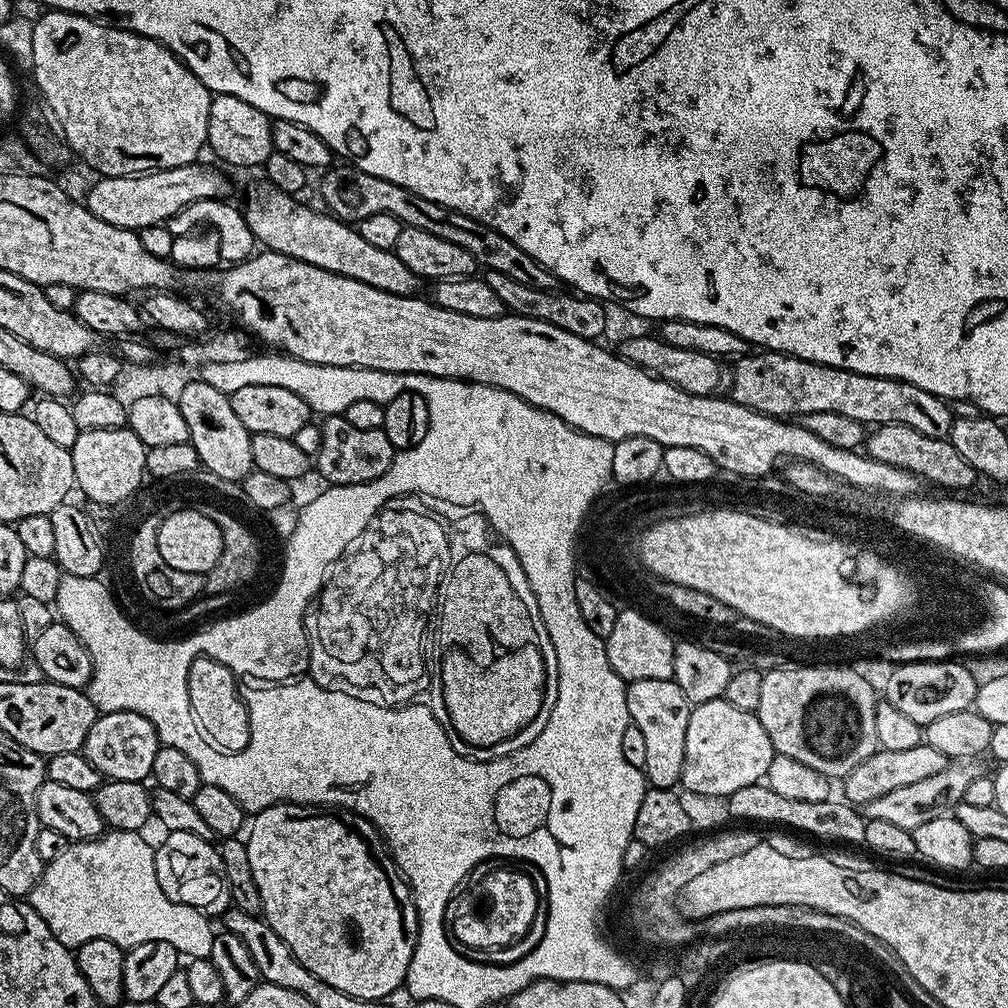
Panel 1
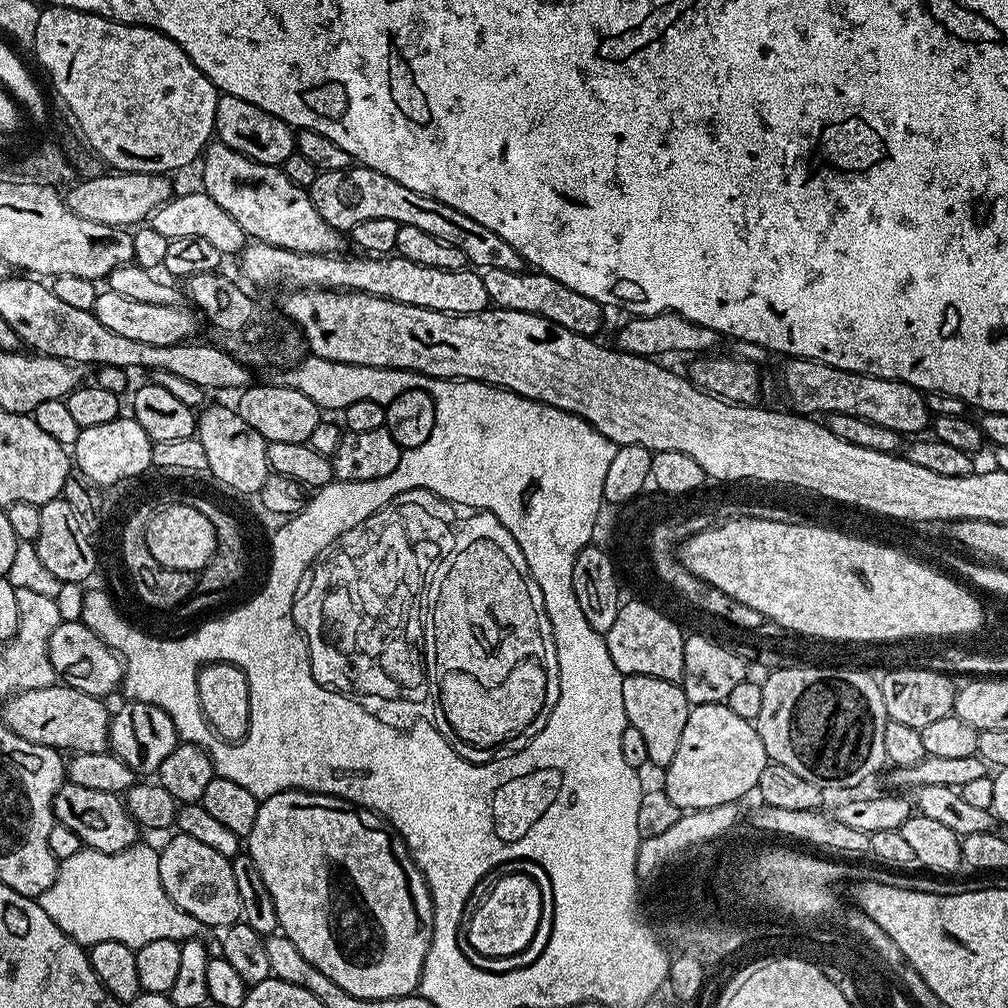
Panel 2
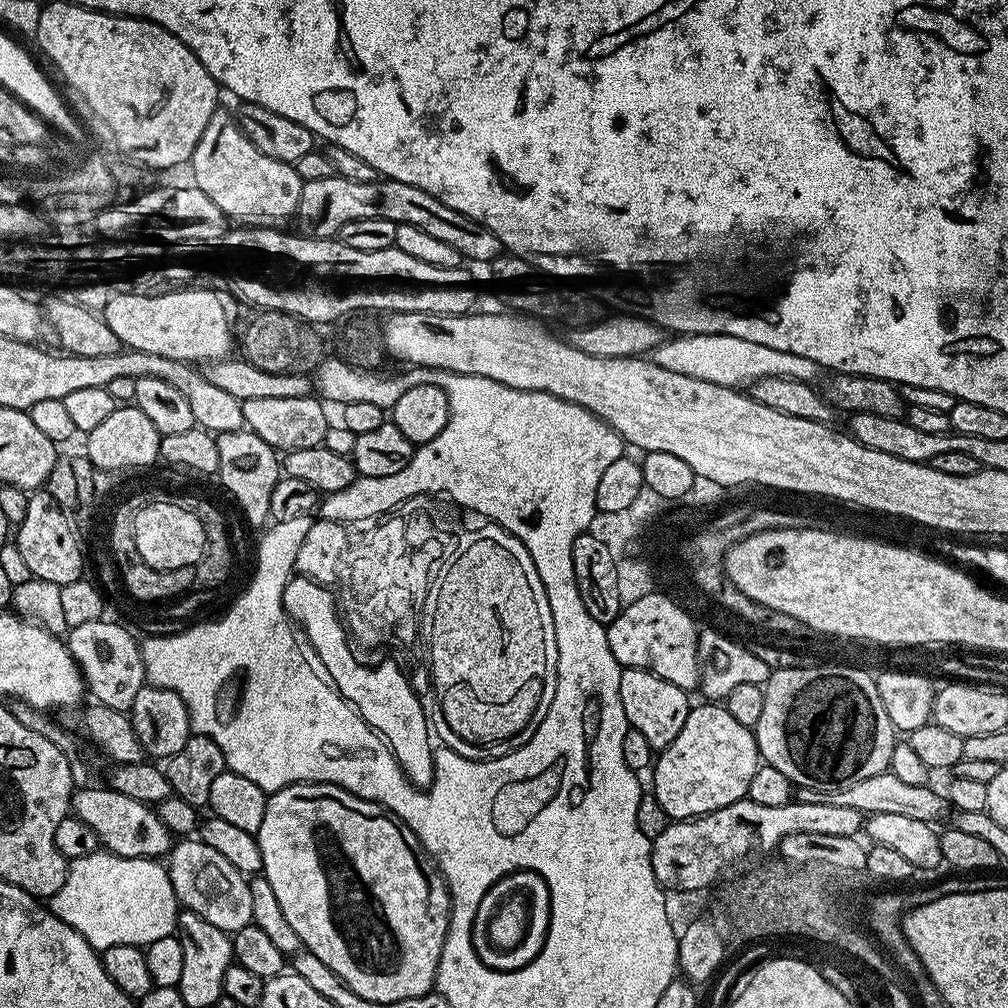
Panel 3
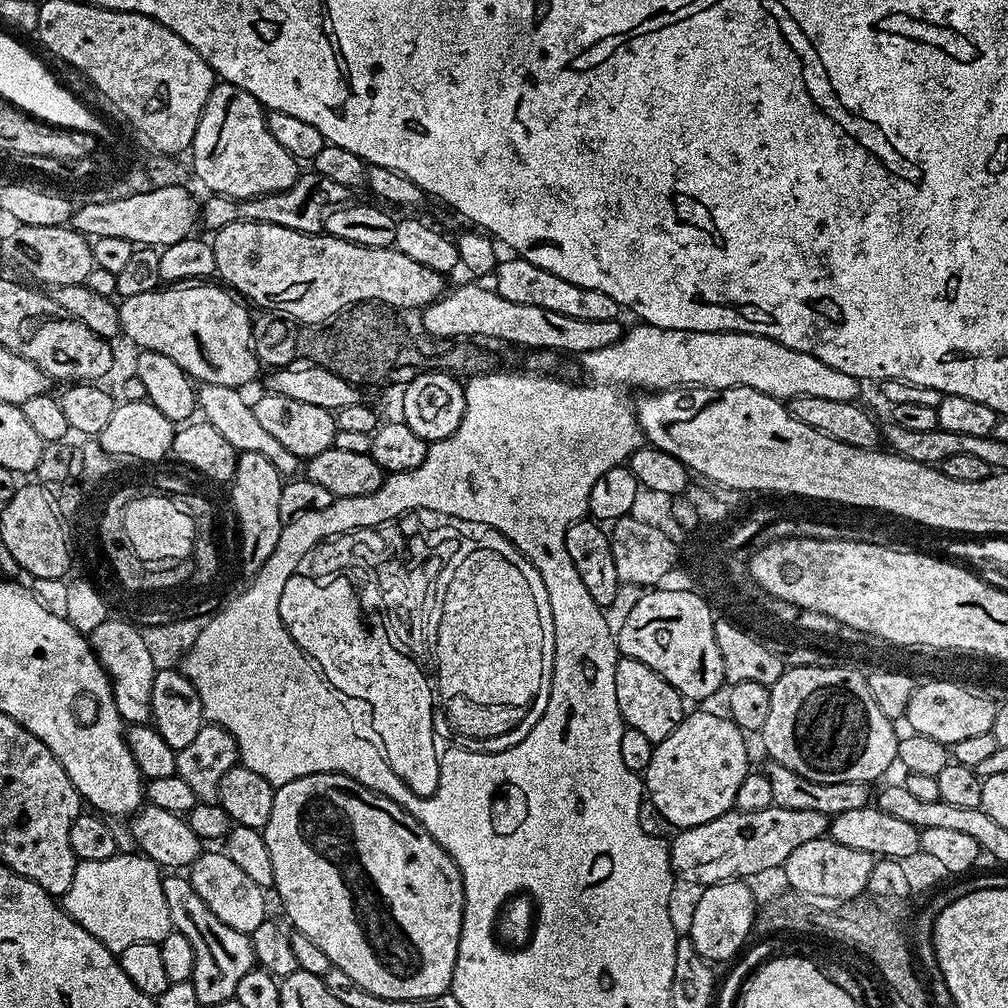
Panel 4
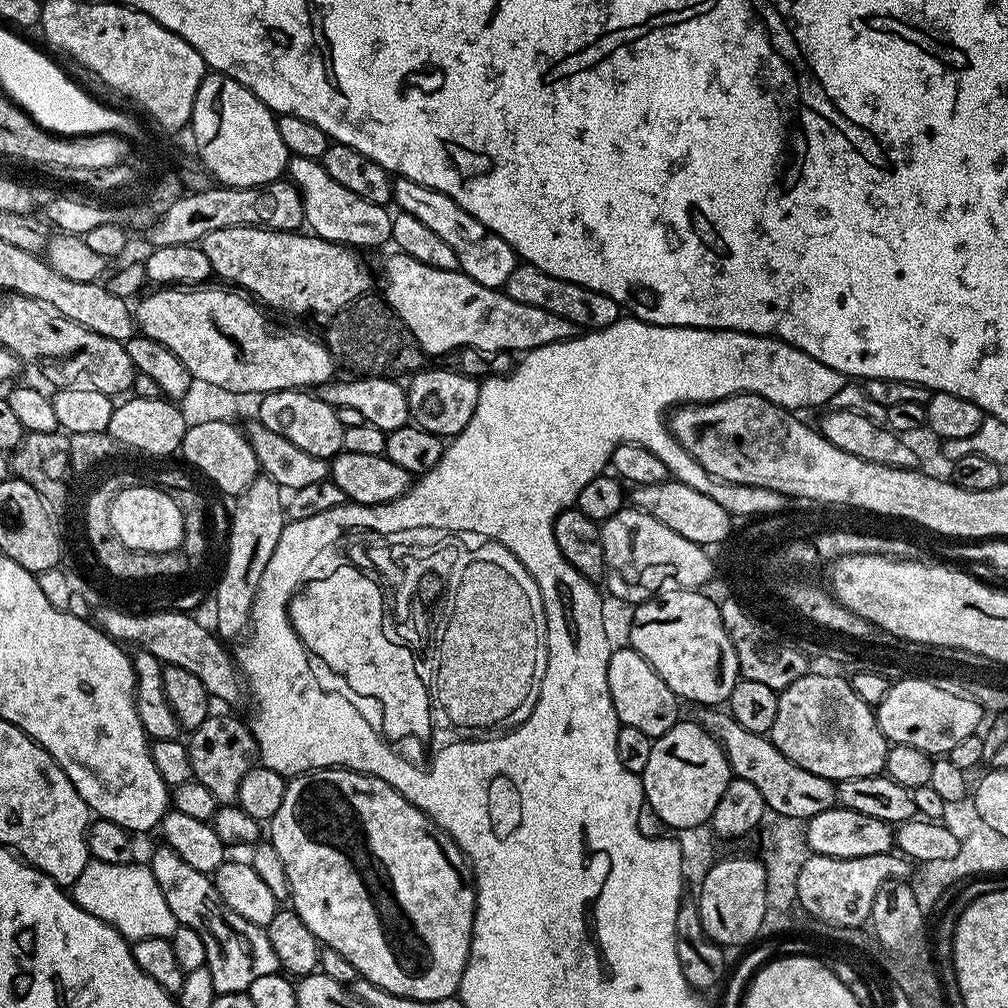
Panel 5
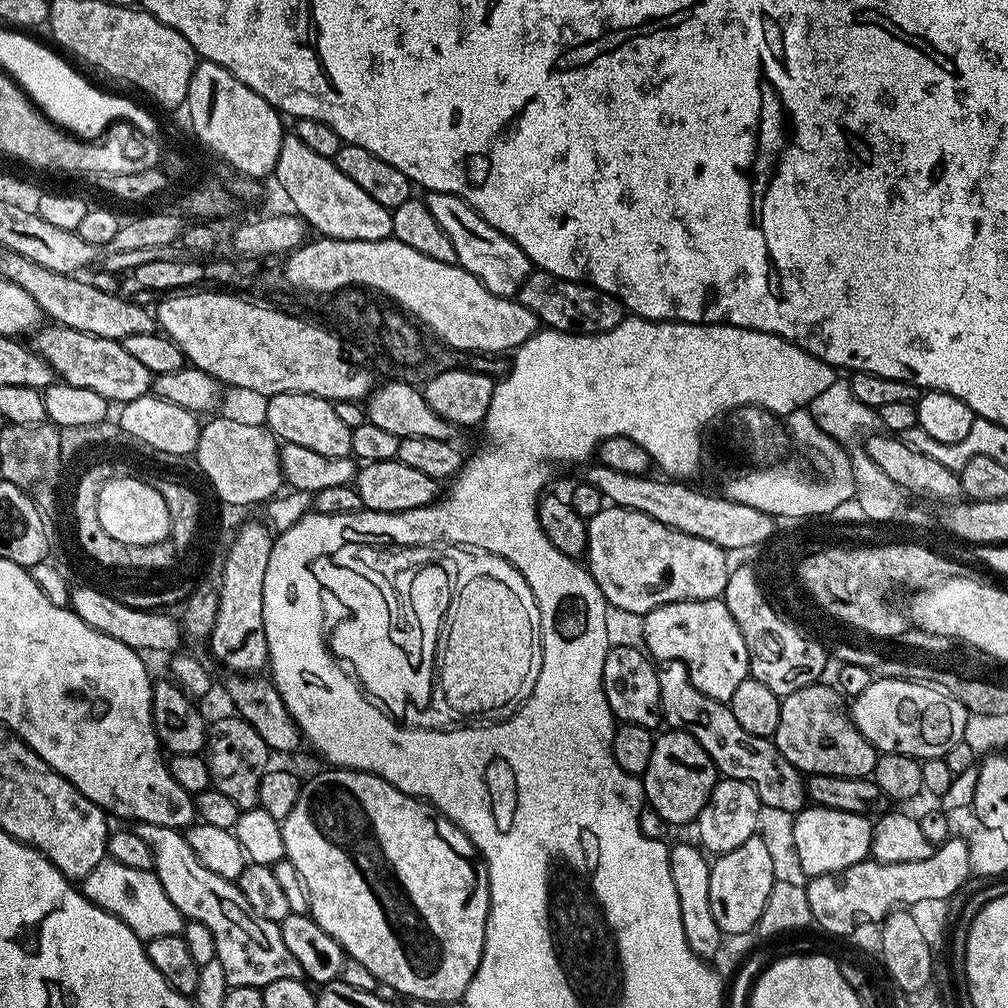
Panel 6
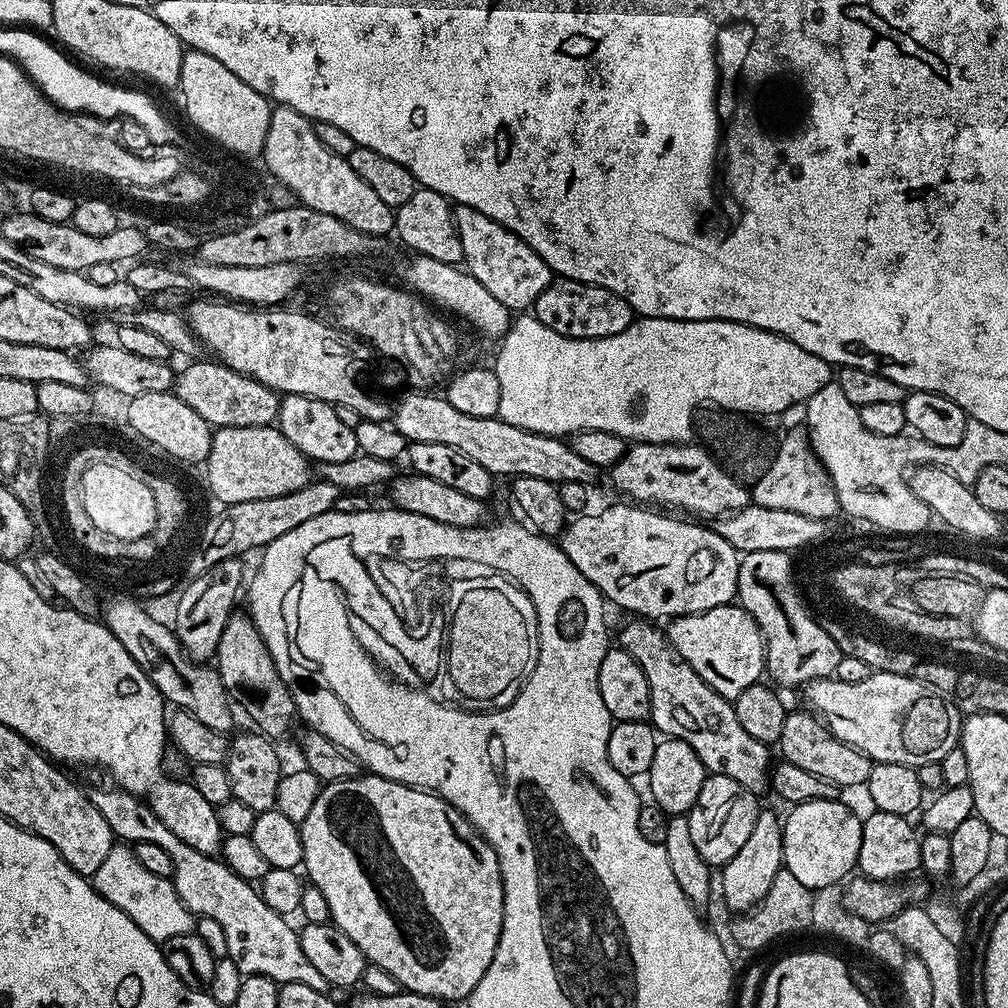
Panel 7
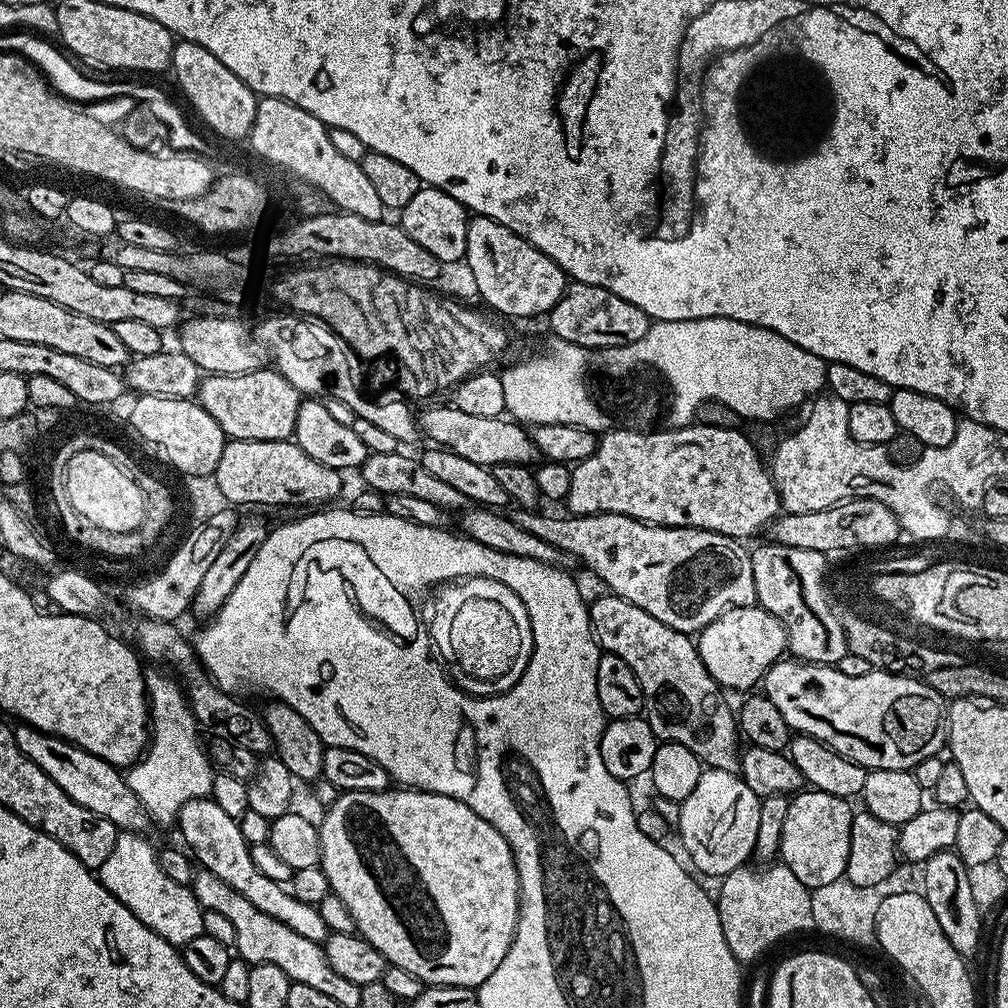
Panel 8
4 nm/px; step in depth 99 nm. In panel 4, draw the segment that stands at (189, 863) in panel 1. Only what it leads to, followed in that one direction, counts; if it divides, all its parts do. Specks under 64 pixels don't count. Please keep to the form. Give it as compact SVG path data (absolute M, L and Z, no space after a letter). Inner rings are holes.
M201 851L199 858L190 865L187 878L194 890L198 890L198 898L202 898L202 902L206 902L212 913L222 918L222 922L226 922L226 926L249 934L258 930L258 926L262 926L266 919L265 889L256 885L247 874L242 874L242 870L238 870L238 866L234 866L234 862L230 862L230 858L223 851Z

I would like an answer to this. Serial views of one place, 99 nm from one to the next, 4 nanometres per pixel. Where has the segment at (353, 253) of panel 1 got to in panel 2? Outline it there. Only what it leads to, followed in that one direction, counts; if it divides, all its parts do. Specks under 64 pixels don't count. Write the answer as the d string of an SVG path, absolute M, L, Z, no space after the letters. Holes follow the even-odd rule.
M219 142L209 143L204 149L203 164L202 191L238 222L248 238L302 254L334 256L345 251L345 233L330 226L330 222L314 210L308 189L294 186L294 182L286 178L283 167L259 164Z

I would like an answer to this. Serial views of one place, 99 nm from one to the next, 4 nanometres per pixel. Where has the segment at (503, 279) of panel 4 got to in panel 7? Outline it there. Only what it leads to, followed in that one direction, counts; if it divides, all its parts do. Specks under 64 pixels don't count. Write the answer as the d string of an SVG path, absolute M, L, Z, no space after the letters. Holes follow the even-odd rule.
M565 276L554 278L546 290L538 294L534 315L538 322L542 322L542 326L550 326L554 334L575 340L610 338L610 334L622 334L622 330L626 330L626 326L630 326L634 319L632 307L626 298L597 284L578 282Z

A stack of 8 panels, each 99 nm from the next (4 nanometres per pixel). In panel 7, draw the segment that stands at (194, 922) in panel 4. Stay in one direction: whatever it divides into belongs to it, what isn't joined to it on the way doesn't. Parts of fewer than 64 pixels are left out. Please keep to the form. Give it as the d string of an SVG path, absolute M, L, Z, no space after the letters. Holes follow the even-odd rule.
M115 786L107 787L89 787L87 793L90 802L98 806L102 818L110 822L117 837L132 842L155 842L162 846L162 850L166 850L166 854L170 854L174 862L171 881L176 887L178 898L196 916L215 918L221 924L222 931L226 933L227 956L240 972L245 976L262 974L279 985L302 982L302 986L311 986L319 992L329 991L330 985L326 978L322 978L322 973L306 959L306 954L302 954L299 931L295 927L292 929L284 921L287 919L275 912L249 881L234 874L223 859L202 854L194 850L194 846L186 846L186 842L182 842L178 834L173 834L158 818L158 814L154 814L154 810L148 807L147 800Z

